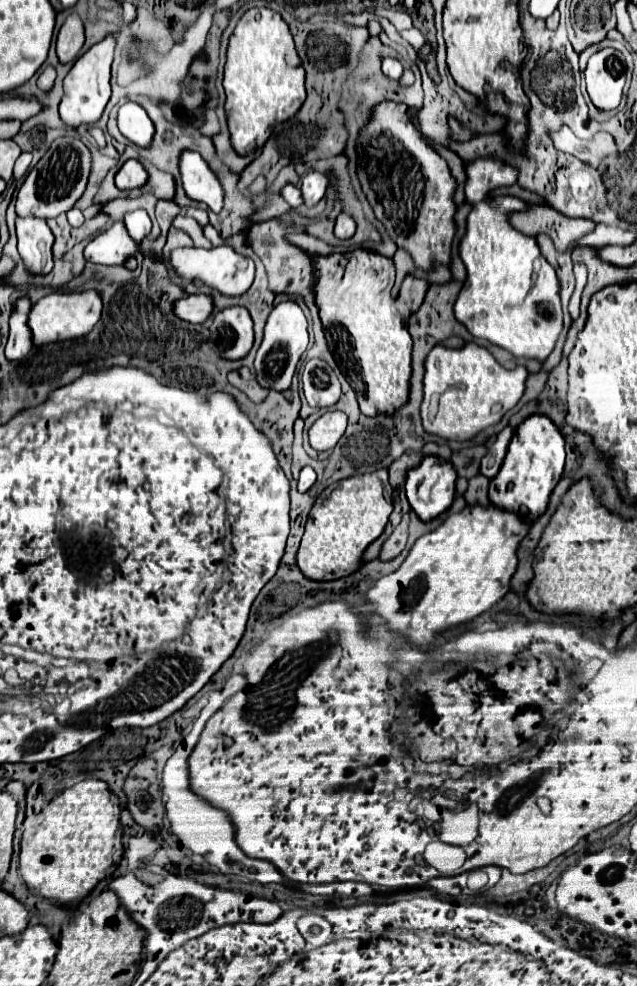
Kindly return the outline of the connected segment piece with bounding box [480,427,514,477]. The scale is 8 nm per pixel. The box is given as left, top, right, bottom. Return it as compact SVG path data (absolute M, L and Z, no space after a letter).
M506 427L498 433L498 439L494 441L494 445L488 449L488 453L484 455L482 459L482 467L480 467L480 473L486 475L486 477L494 477L504 461L504 455L506 455L506 447L510 443L510 437L512 437L514 429L512 427Z

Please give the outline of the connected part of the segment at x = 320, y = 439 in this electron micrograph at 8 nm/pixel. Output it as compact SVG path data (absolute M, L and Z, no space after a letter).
M338 409L326 411L322 417L316 419L316 423L308 431L310 445L316 451L332 449L338 443L338 439L344 435L346 423L348 423L348 417L344 411L338 411Z

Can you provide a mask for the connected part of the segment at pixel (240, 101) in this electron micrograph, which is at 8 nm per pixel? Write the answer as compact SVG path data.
M254 7L242 15L228 39L222 85L226 91L224 111L228 113L232 149L238 155L254 155L270 137L274 125L296 115L306 99L304 69L280 13Z

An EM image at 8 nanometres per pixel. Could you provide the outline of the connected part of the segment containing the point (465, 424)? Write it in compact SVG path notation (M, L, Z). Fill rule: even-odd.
M466 343L462 349L446 349L436 345L426 357L426 375L424 375L424 401L422 401L422 423L426 433L438 435L446 441L468 441L474 439L480 431L490 425L496 425L506 411L510 411L524 393L524 381L528 371L524 367L516 367L512 371L504 369L488 349Z

